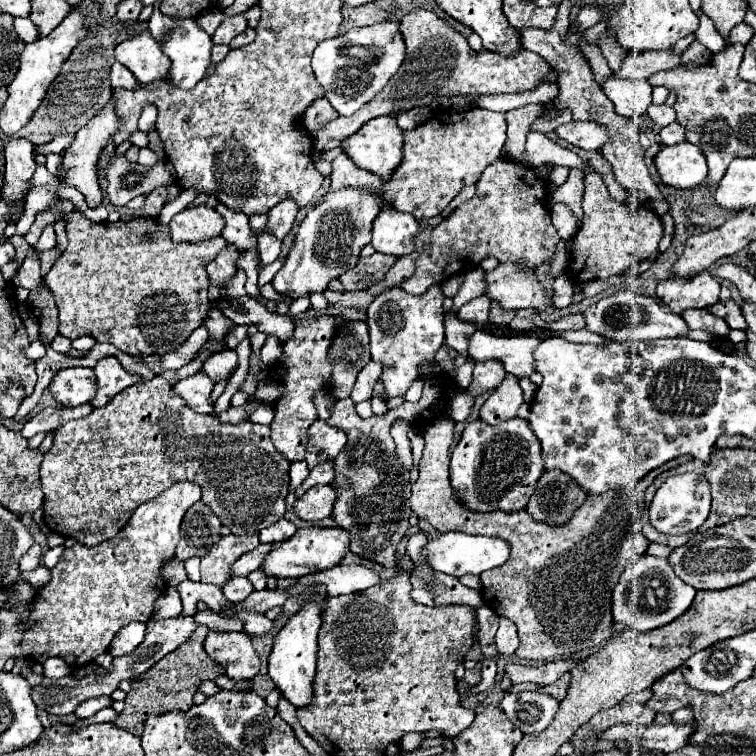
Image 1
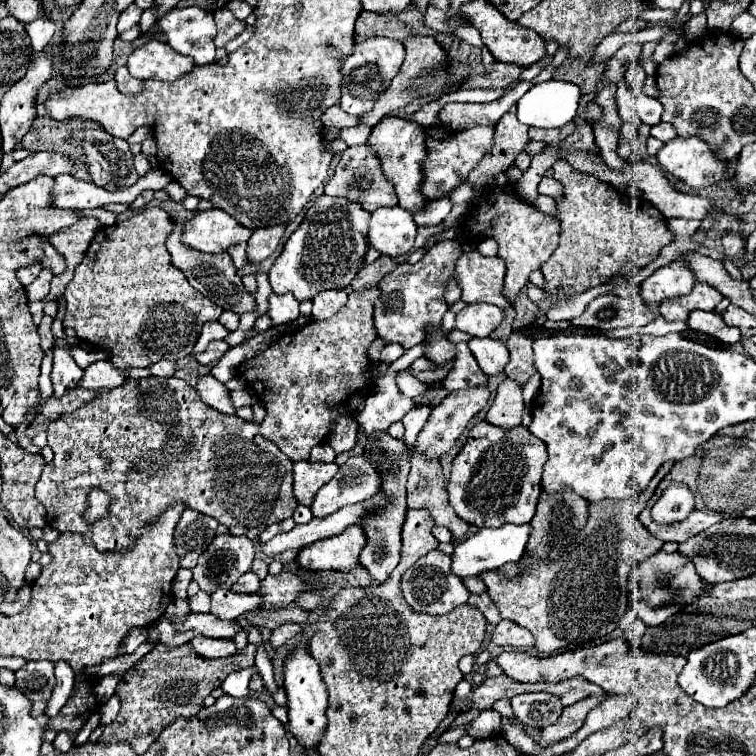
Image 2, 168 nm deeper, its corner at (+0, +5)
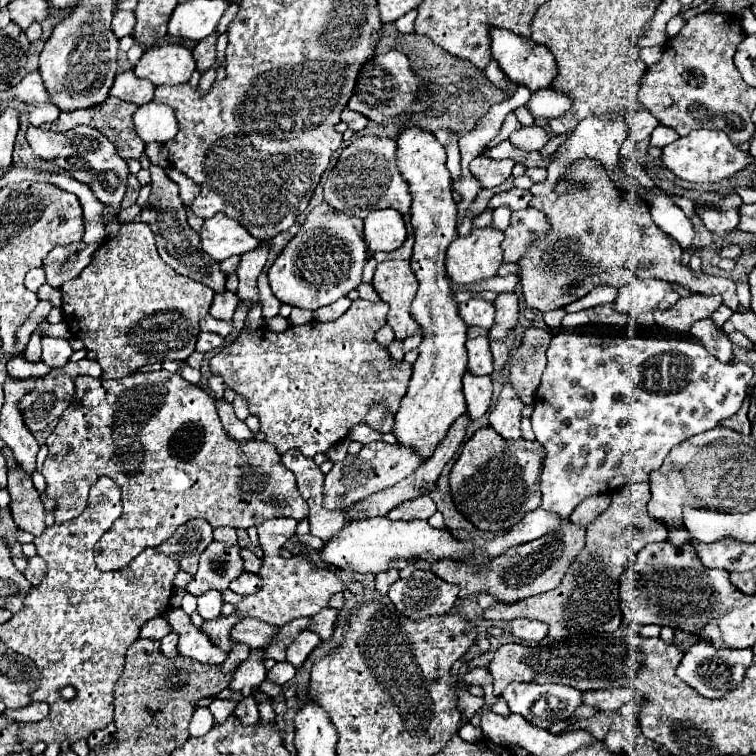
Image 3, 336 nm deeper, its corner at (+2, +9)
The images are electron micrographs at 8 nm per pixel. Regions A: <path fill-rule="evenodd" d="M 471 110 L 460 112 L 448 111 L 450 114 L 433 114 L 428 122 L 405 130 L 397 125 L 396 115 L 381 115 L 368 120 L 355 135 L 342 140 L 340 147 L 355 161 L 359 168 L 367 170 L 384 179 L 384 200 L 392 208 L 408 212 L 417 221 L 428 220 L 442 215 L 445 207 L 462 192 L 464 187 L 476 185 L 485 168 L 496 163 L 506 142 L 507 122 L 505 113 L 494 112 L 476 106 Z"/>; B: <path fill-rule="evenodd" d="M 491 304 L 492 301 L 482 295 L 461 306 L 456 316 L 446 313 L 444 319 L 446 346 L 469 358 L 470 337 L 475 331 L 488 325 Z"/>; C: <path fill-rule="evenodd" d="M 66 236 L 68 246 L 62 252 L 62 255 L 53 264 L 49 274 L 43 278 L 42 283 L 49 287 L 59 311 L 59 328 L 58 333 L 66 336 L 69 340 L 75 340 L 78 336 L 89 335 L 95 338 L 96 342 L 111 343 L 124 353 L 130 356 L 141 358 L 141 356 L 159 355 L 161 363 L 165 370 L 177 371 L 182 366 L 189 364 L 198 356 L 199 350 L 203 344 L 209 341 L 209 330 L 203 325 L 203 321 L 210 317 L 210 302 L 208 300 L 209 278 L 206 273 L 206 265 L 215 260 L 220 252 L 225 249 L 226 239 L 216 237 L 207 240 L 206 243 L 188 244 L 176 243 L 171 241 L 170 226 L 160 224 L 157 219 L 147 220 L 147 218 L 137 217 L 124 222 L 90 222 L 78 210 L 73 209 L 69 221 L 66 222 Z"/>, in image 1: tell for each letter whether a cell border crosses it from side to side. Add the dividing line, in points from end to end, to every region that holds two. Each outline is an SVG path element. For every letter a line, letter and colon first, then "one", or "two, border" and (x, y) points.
A: two, border (404, 131), (402, 160), (385, 180)
B: two, border (455, 316), (461, 321), (470, 323), (476, 330)
C: two, border (202, 325), (199, 325), (182, 344), (175, 346), (161, 357)

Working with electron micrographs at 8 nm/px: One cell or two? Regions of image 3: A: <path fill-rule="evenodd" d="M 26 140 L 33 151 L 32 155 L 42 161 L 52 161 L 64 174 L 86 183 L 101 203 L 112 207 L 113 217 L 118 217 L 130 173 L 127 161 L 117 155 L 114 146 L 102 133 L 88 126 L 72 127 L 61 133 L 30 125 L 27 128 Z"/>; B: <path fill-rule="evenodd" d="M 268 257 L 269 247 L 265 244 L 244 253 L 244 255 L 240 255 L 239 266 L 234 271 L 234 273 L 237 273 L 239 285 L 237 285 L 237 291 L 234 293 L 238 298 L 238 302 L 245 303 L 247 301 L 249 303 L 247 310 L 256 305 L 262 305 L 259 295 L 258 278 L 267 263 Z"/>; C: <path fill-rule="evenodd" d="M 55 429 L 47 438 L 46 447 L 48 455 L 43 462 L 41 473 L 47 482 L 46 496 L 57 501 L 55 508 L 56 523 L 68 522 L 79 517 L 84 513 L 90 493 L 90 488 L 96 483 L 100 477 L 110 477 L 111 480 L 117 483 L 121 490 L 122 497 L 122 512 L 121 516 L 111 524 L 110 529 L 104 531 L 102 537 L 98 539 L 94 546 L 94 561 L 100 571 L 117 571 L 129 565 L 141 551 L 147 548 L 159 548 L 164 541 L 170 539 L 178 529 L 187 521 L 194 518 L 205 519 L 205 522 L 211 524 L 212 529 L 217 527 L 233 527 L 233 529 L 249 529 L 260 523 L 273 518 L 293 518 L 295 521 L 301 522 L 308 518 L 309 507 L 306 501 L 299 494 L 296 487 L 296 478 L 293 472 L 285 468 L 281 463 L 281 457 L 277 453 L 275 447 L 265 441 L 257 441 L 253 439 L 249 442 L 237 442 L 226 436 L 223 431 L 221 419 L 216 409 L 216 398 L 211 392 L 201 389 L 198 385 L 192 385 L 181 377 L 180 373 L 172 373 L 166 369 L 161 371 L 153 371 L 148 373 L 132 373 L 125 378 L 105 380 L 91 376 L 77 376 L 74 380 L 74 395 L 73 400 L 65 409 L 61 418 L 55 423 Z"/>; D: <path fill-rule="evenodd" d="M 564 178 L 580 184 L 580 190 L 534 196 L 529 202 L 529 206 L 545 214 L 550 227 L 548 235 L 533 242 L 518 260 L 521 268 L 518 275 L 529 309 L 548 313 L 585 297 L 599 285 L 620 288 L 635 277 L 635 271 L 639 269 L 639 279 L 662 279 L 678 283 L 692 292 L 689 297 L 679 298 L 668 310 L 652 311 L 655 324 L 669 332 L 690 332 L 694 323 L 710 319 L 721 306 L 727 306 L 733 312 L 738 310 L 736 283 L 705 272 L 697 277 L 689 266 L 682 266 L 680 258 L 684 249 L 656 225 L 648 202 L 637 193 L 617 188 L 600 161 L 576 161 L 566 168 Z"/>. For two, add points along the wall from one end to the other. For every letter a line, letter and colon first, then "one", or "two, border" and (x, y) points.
A: one
B: one
C: one
D: two, border (692, 293), (718, 294), (721, 297), (722, 305)

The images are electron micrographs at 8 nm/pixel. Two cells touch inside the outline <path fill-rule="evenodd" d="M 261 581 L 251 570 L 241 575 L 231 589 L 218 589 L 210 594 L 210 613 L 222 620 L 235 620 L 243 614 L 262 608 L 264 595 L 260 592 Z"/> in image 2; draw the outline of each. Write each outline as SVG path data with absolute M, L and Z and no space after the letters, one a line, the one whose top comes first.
M249 570L237 579L235 584L231 586L231 591L240 594L256 593L260 592L260 584L261 581L259 577Z
M218 589L210 594L210 613L222 620L235 620L243 614L263 606L261 592L251 594L234 593L231 589Z

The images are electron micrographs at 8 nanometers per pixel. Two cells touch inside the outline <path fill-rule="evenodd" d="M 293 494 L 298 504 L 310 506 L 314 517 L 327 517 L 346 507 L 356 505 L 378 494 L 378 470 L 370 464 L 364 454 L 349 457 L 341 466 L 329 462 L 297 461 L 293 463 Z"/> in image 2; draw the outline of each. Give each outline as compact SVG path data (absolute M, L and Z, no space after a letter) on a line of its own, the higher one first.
M364 454L349 457L331 481L325 483L314 495L310 510L314 517L327 517L346 507L356 505L378 494L378 470Z
M297 461L293 463L293 494L298 504L311 506L317 490L331 481L339 465L334 462Z

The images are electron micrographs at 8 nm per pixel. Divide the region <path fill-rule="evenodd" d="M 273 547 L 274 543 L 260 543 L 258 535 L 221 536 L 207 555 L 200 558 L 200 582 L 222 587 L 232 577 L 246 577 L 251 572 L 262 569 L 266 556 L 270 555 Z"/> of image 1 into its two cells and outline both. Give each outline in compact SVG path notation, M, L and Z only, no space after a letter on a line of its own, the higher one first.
M258 535L221 536L206 556L200 558L200 582L222 587L230 580L231 570L240 556L252 552L260 543Z
M259 543L252 552L240 556L231 570L231 577L246 577L255 570L262 569L266 556L270 555L274 543Z

